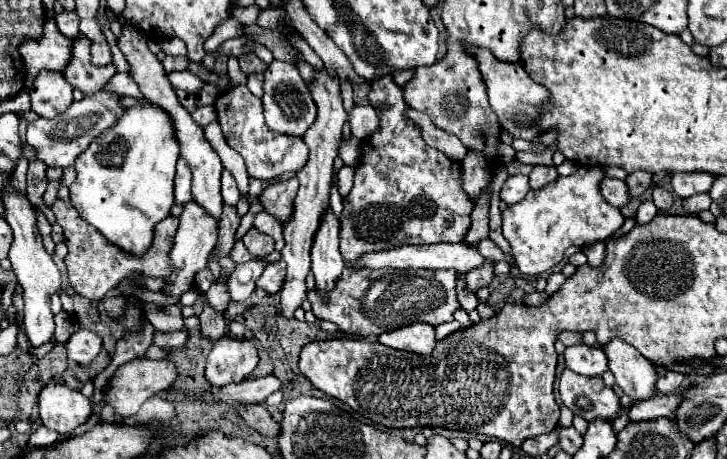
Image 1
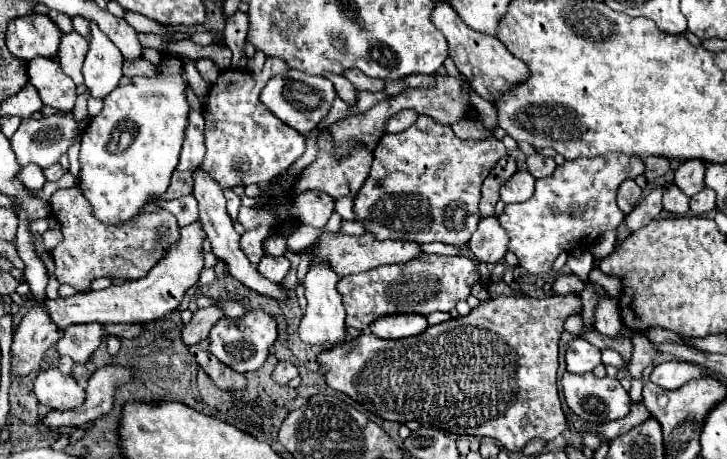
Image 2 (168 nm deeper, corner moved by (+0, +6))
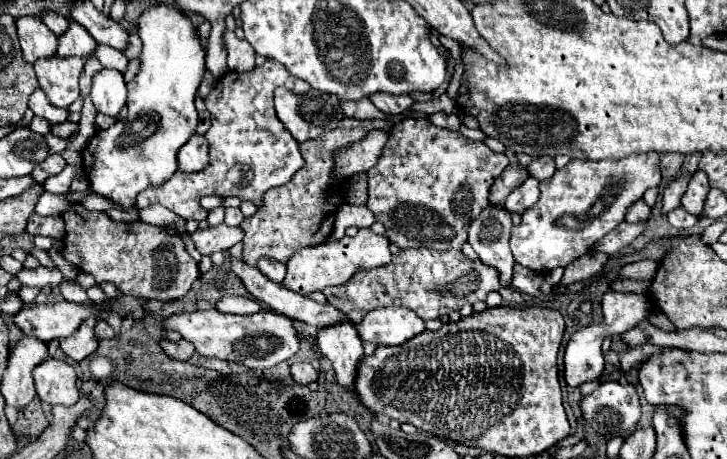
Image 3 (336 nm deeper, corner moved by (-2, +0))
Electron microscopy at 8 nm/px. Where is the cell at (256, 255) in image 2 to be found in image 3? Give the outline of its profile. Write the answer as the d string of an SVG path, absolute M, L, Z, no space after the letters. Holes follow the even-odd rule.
M344 117L342 123L334 131L328 131L326 135L320 135L318 139L300 143L300 153L304 159L308 159L308 163L292 177L290 183L268 191L264 195L266 199L264 199L262 209L240 223L240 229L244 231L244 239L242 239L244 263L256 267L260 257L274 257L286 263L300 249L316 247L324 243L334 231L334 219L336 219L338 209L344 205L344 185L334 183L332 179L334 151L364 139L370 131L390 133L392 125L394 123L388 119L358 121L358 119Z

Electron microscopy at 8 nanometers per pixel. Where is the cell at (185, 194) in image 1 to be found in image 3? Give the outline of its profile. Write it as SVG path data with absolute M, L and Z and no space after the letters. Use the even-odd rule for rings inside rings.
M192 135L178 151L180 171L202 171L208 163L208 143L202 135Z

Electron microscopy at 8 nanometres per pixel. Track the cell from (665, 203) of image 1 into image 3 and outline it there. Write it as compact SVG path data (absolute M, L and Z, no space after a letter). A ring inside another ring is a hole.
M678 207L678 209L674 209L674 211L668 213L668 221L676 229L692 229L698 223L698 217L686 213L684 207Z

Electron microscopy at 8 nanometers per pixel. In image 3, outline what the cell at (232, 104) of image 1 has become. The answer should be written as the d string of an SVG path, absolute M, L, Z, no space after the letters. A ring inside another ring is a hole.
M268 59L262 67L256 67L246 73L230 71L214 89L204 97L206 109L210 111L212 127L204 133L208 141L210 163L198 173L176 171L166 183L158 187L148 187L138 195L136 207L148 207L160 203L180 215L182 219L204 221L208 211L200 207L200 197L218 195L228 197L236 195L242 201L252 201L258 209L262 207L262 197L268 189L286 185L294 173L304 165L304 159L298 149L298 141L282 127L274 111L274 89L286 87L294 93L306 93L310 85L302 79L294 79L282 63Z

